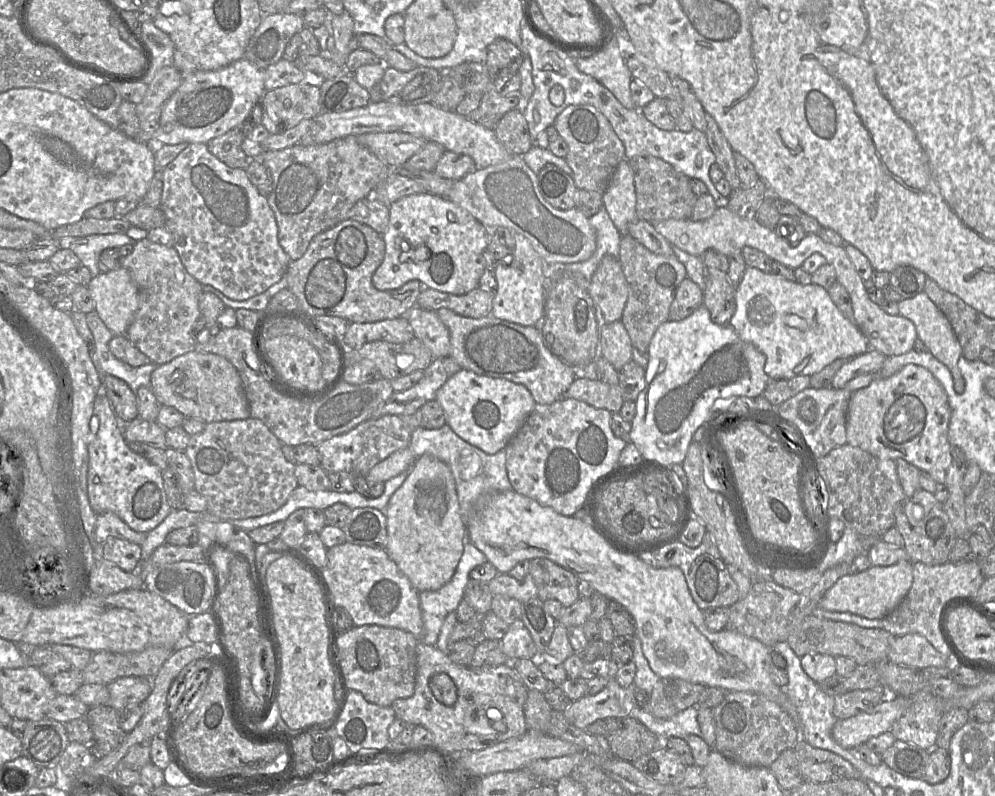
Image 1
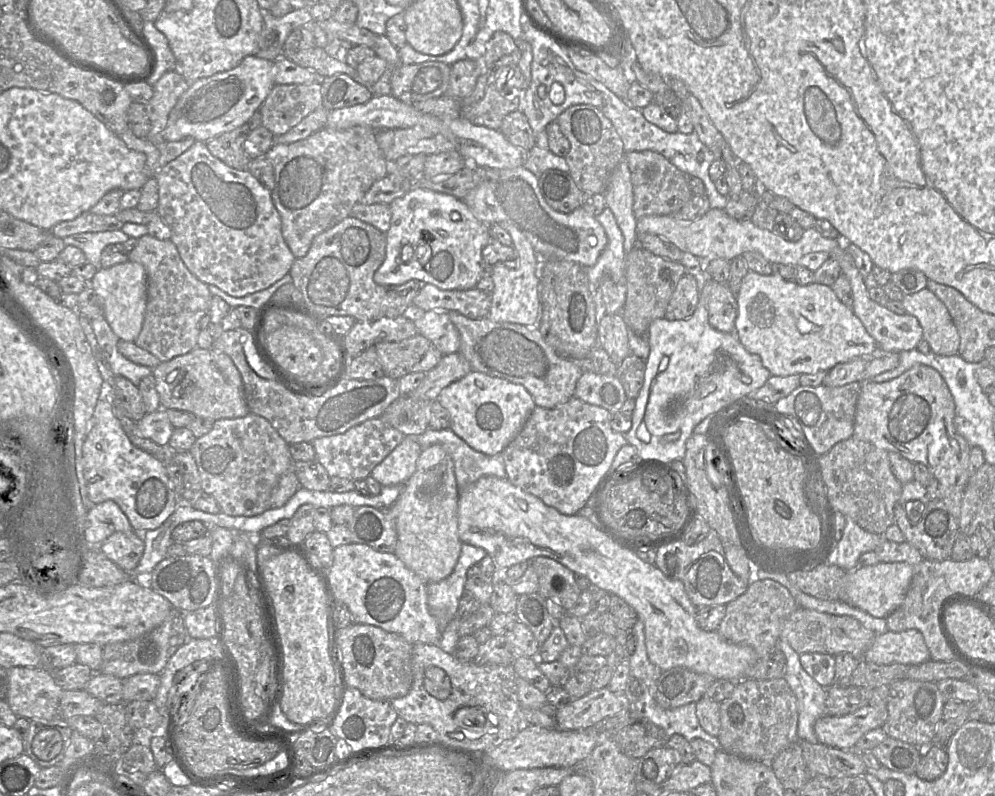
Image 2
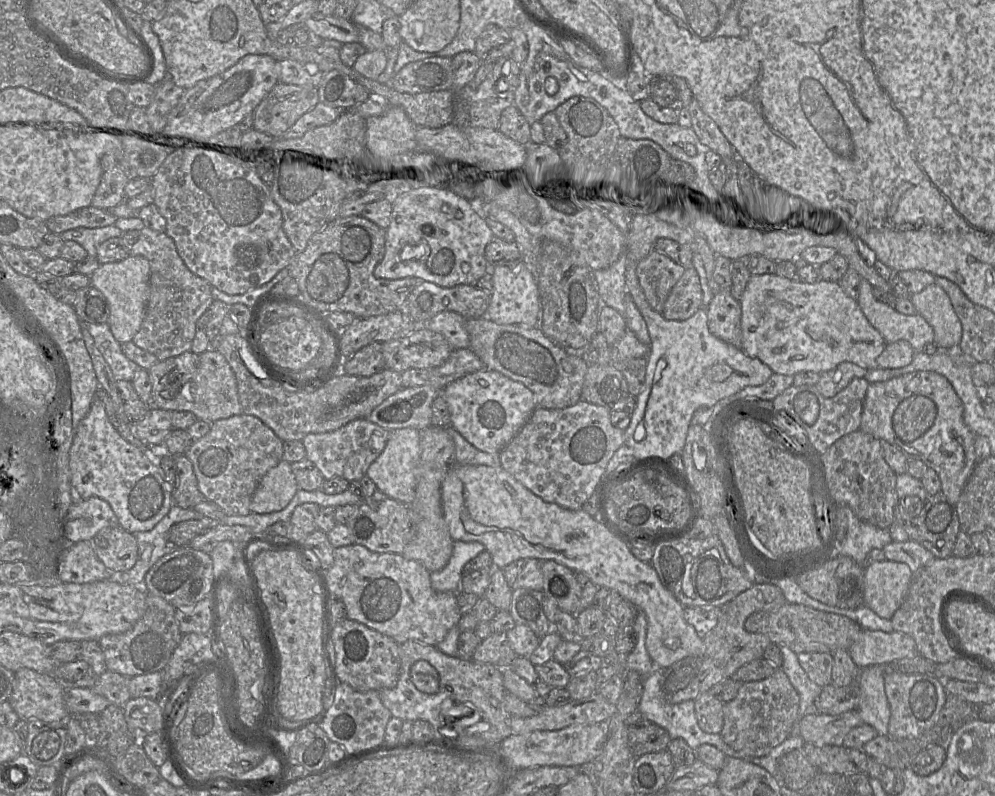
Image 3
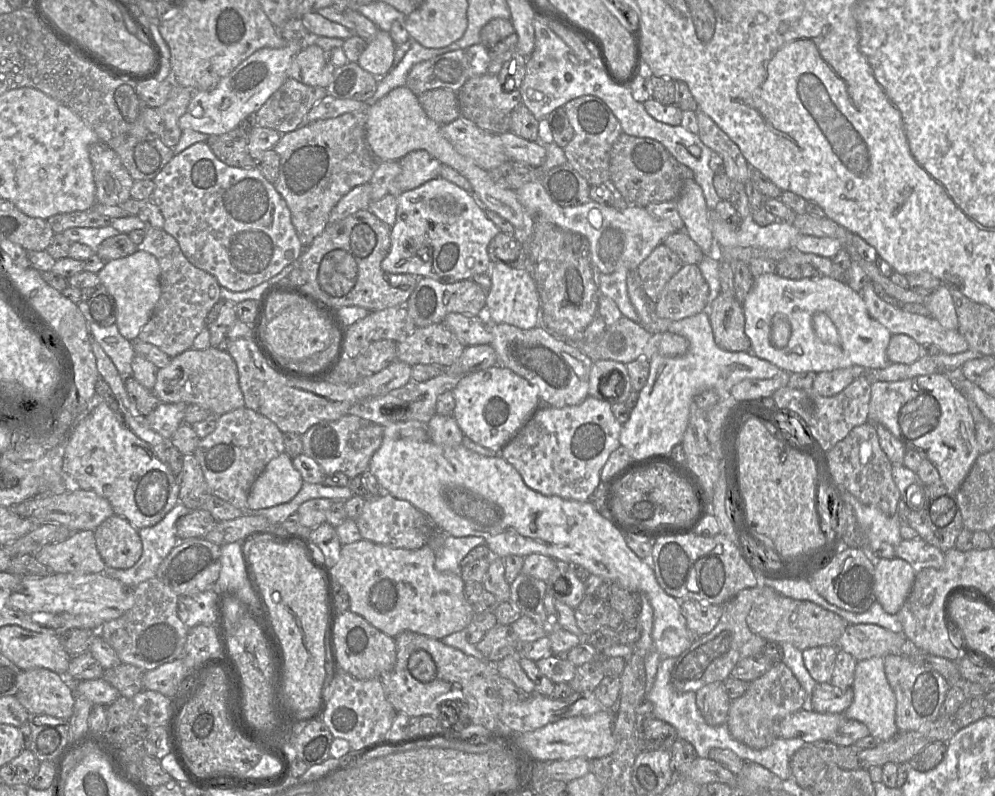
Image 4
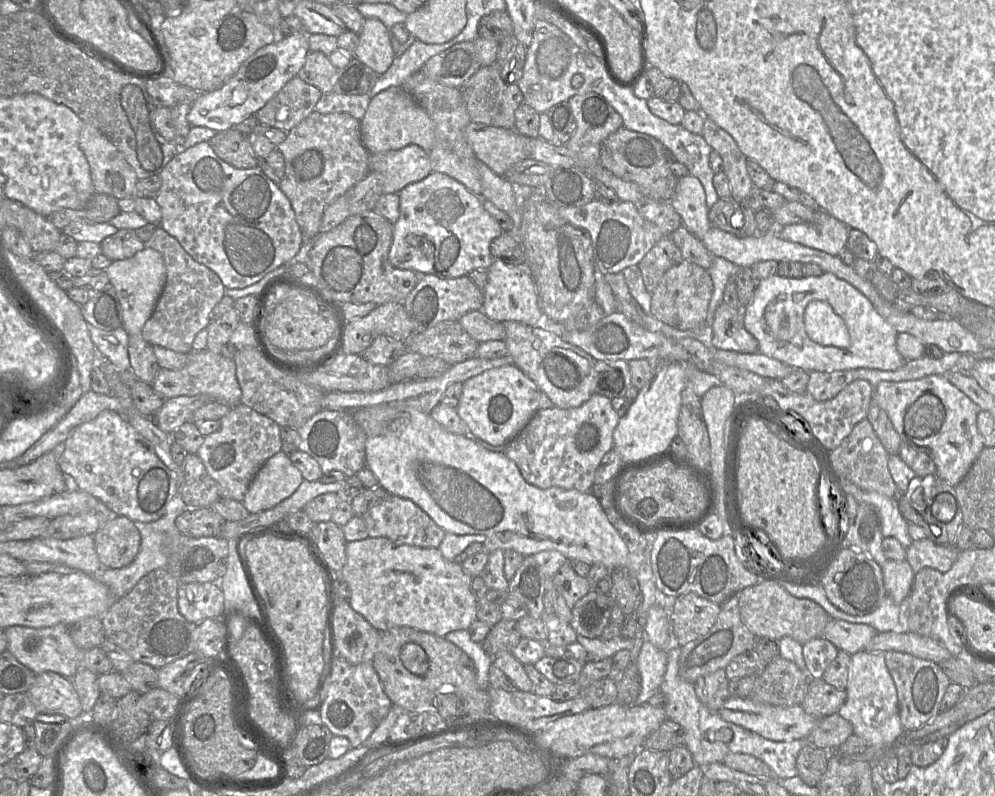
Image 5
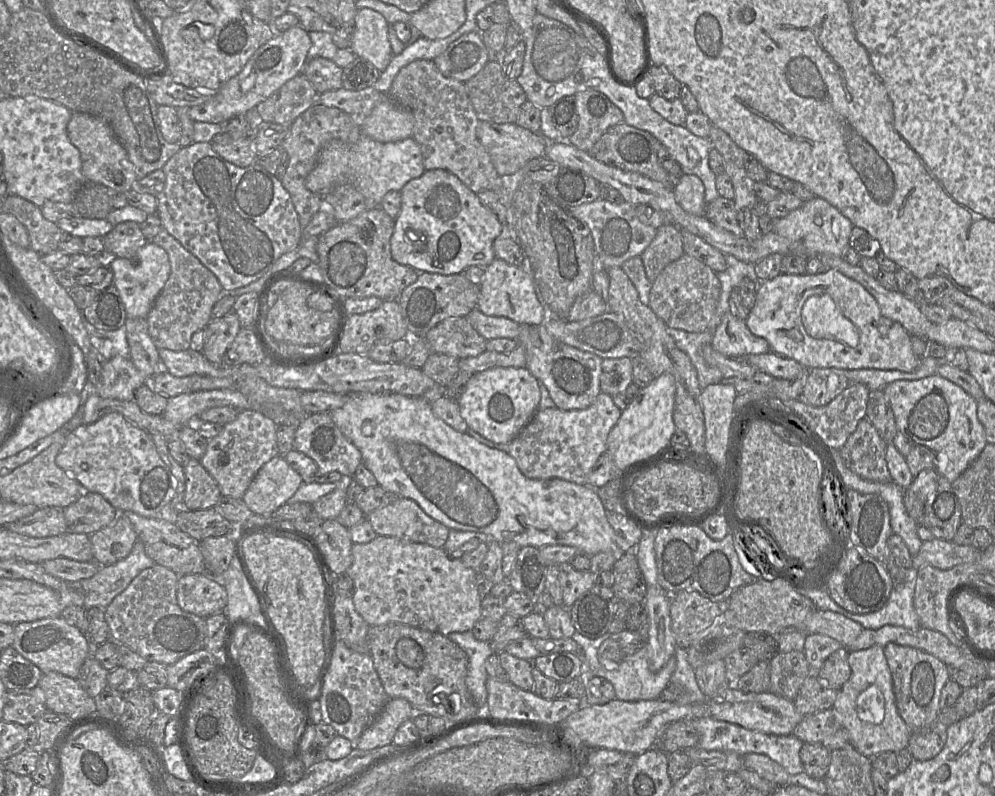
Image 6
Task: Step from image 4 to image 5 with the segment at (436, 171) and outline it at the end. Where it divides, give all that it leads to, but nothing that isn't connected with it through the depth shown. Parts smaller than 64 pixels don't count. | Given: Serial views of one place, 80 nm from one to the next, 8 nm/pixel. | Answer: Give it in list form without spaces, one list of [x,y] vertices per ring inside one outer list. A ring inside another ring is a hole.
[[[409,144],[399,150],[370,153],[369,169],[383,176],[383,194],[398,193],[406,185],[420,181],[432,172],[428,153],[415,144]]]

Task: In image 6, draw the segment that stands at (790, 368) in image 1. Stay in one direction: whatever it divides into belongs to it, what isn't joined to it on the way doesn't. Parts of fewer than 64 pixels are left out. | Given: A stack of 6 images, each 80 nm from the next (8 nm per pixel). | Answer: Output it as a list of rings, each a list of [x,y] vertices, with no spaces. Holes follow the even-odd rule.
[[[828,269],[826,272],[816,275],[789,275],[781,273],[771,280],[759,281],[756,291],[756,301],[748,312],[746,325],[752,334],[768,341],[772,352],[793,359],[806,369],[880,369],[912,372],[920,363],[921,357],[918,357],[913,352],[911,335],[907,330],[899,322],[883,316],[874,296],[860,283],[835,269]],[[820,294],[828,294],[843,315],[855,325],[859,335],[857,346],[851,347],[837,340],[816,339],[806,332],[801,320],[802,307],[810,296]]]

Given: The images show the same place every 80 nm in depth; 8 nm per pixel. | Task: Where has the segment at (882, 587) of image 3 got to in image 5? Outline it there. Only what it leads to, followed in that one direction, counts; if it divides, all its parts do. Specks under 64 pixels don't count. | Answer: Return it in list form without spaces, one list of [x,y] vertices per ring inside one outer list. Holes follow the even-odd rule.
[[[887,560],[881,566],[886,593],[897,604],[910,594],[914,582],[914,572],[910,564],[904,561]]]

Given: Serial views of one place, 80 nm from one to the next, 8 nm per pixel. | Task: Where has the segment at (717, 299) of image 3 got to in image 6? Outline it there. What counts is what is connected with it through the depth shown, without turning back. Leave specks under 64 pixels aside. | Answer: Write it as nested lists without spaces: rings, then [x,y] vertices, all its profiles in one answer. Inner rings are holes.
[[[730,312],[724,314],[712,333],[712,347],[729,357],[746,357],[771,351],[766,339],[752,334],[746,320],[741,320]]]

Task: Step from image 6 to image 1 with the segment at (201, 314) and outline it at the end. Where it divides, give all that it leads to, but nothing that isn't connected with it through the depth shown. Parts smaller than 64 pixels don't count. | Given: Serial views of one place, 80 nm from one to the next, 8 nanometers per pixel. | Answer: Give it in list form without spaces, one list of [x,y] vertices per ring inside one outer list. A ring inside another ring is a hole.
[[[145,238],[135,243],[122,267],[129,271],[139,293],[139,307],[126,333],[128,339],[158,365],[195,350],[193,327],[201,317],[199,300],[204,291],[184,267],[177,250]]]

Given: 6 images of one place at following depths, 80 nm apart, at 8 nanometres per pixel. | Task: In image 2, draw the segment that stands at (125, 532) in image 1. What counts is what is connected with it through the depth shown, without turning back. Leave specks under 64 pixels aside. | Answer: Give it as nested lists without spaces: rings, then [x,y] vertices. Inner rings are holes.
[[[112,500],[90,504],[83,538],[89,546],[99,546],[115,532],[132,532],[128,518]]]

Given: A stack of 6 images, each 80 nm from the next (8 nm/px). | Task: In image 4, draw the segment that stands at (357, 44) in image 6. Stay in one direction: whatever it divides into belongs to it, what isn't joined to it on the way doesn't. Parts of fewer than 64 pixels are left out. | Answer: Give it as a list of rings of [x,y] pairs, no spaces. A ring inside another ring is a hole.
[[[378,28],[359,57],[358,64],[375,77],[383,77],[394,67],[395,48],[389,32]]]

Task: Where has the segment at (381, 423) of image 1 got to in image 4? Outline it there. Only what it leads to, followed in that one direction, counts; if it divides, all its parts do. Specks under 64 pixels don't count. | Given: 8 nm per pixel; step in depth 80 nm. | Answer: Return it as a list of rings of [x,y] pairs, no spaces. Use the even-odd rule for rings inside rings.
[[[347,414],[332,421],[321,421],[301,435],[303,454],[314,459],[324,473],[343,472],[350,479],[368,470],[373,454],[381,446],[383,426],[354,414]]]

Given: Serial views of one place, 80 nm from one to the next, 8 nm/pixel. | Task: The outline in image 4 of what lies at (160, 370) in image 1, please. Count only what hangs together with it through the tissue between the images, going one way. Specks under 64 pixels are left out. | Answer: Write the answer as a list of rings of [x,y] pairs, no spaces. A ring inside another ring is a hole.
[[[217,347],[204,350],[191,348],[171,358],[166,367],[158,370],[153,392],[160,403],[184,402],[198,405],[209,410],[214,416],[245,406],[237,365],[228,351]]]

